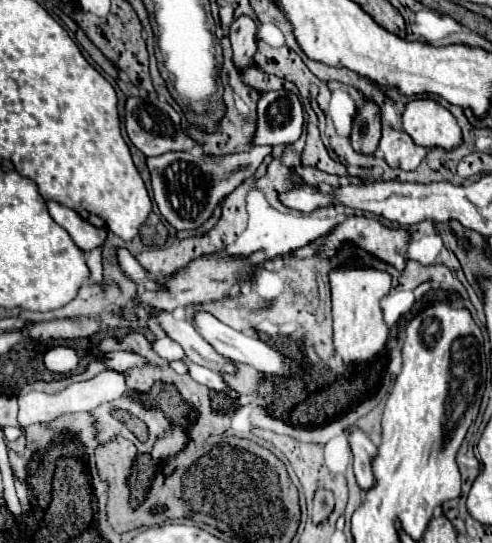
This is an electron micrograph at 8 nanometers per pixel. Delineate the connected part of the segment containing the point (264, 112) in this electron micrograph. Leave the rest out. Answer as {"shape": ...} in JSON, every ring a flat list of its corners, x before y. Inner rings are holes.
{"shape":[[287,90,263,92,257,104,257,130,253,144,293,144,303,130,303,106,297,94]]}

